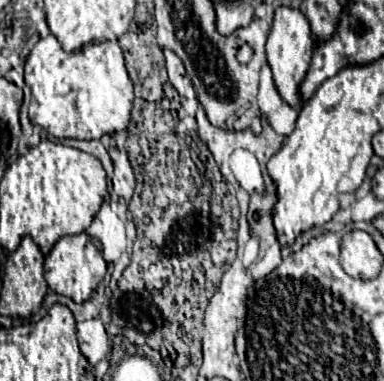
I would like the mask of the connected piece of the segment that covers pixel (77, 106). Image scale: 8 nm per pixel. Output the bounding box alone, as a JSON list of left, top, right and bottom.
[25,38,133,140]

